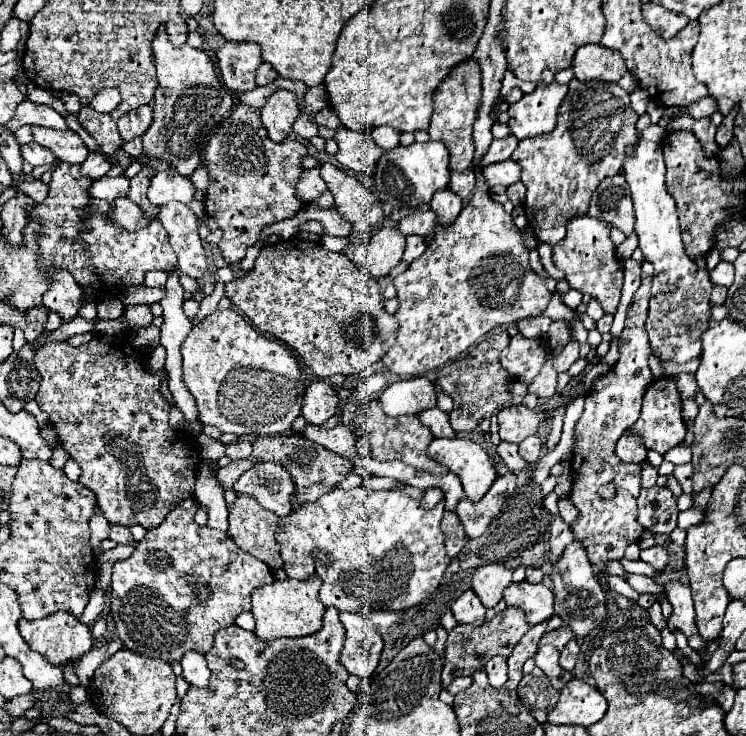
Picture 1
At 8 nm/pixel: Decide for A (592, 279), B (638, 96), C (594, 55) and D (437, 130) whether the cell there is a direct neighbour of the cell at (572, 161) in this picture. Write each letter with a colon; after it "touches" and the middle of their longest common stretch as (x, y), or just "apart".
A: touches (566, 227)
B: touches (631, 106)
C: touches (595, 80)
D: apart

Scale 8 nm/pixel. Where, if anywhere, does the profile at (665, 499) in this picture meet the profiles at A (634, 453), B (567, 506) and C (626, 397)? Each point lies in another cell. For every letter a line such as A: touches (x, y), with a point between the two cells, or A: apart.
A: apart
B: apart
C: touches (637, 511)

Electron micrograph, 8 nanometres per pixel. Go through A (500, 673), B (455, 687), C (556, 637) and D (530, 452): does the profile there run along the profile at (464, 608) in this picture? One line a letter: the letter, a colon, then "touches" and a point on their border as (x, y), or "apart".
A: apart
B: apart
C: apart
D: apart

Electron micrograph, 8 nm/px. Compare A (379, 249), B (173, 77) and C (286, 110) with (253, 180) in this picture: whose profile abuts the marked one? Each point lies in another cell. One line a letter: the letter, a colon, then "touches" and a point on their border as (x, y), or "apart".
A: apart
B: touches (214, 133)
C: touches (267, 131)

